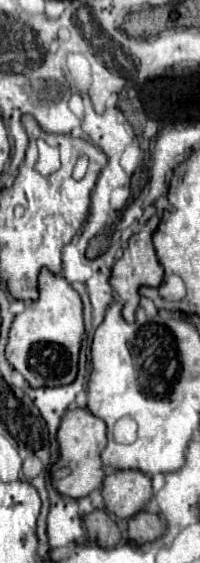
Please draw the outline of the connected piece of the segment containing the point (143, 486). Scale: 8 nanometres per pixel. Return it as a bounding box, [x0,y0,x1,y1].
[102,471,152,519]

